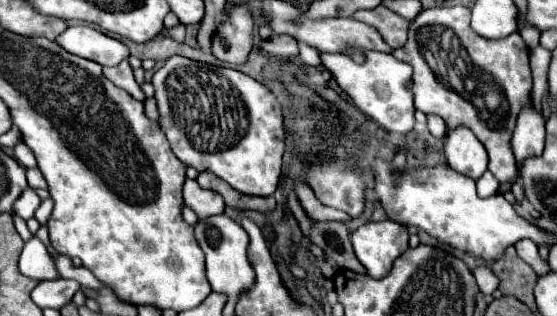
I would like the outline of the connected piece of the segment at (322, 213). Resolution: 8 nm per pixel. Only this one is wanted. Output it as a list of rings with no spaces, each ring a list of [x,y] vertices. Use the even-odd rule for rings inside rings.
[[[295,182],[295,192],[297,192],[297,198],[299,198],[303,210],[307,212],[307,216],[311,220],[319,220],[319,222],[323,222],[323,220],[339,220],[339,222],[349,220],[349,216],[345,212],[339,212],[339,210],[333,210],[333,208],[323,206],[315,198],[313,190],[305,182]]]

